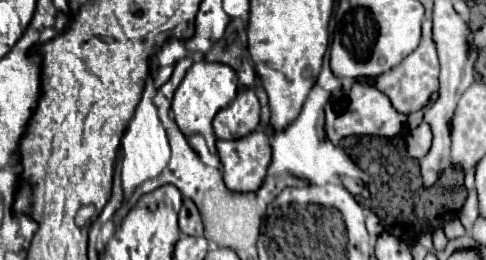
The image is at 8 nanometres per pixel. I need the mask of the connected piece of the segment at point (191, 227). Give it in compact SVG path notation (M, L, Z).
M183 198L183 206L181 206L181 212L179 212L179 228L181 228L183 234L203 236L201 214L197 212L197 206L189 198Z

